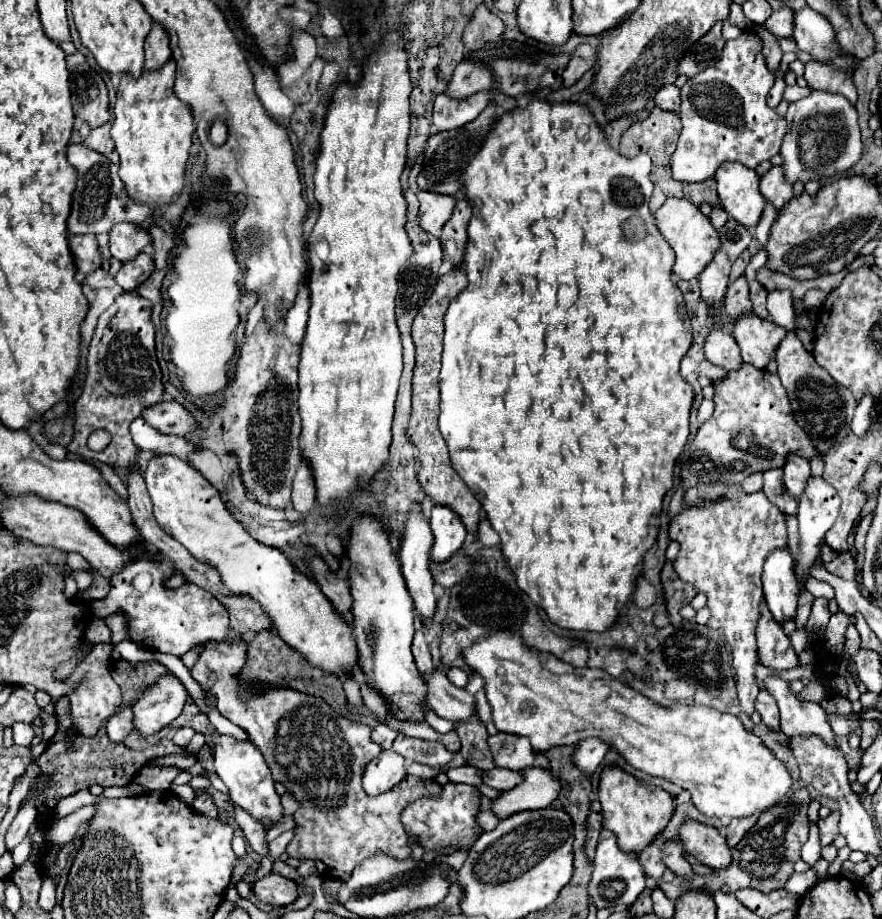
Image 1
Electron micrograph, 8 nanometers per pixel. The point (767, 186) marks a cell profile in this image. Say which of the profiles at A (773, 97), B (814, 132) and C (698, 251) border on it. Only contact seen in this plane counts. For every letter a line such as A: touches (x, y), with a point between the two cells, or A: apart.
A: apart
B: touches (785, 175)
C: apart

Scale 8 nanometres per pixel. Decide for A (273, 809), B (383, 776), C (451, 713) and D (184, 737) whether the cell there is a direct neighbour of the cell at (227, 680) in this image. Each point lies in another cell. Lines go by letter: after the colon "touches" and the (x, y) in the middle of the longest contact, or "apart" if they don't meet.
A: touches (263, 758)
B: touches (370, 794)
C: apart
D: apart

